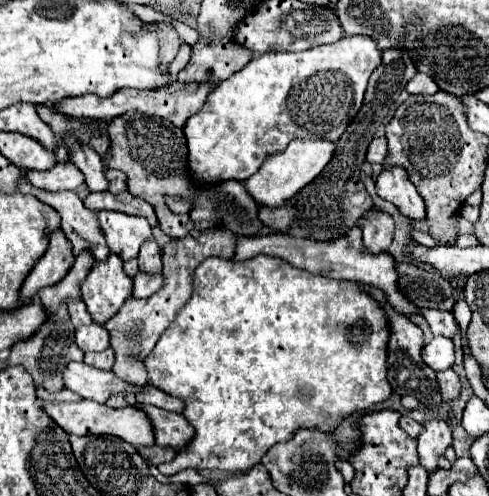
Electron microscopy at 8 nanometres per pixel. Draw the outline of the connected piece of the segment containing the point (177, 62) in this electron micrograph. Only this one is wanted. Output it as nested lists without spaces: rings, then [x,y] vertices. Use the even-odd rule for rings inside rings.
[[[186,43],[180,47],[180,50],[174,59],[174,61],[170,64],[168,71],[172,76],[172,81],[177,80],[177,75],[184,66],[189,62],[191,56],[191,47]]]

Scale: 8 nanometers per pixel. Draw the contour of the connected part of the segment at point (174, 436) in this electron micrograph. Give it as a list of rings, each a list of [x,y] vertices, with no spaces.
[[[136,404],[134,408],[142,408],[142,412],[150,418],[158,446],[182,448],[194,434],[192,426],[188,424],[188,420],[182,414],[168,412],[168,410],[156,408],[156,406],[142,406],[142,404]]]

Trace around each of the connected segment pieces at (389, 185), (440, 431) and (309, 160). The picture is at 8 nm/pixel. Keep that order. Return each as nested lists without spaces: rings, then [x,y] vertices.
[[[384,166],[376,178],[376,194],[390,200],[404,216],[420,220],[426,216],[426,206],[422,196],[416,192],[406,170],[402,166]]]
[[[430,414],[430,420],[422,424],[422,432],[418,434],[420,464],[428,472],[436,470],[438,468],[436,458],[442,456],[450,444],[452,444],[452,432],[448,422],[438,414]]]
[[[292,140],[286,150],[272,154],[264,160],[264,164],[260,166],[260,170],[256,174],[252,174],[248,180],[244,180],[242,184],[246,186],[246,192],[262,206],[282,206],[284,202],[288,202],[290,198],[294,198],[294,194],[298,194],[298,190],[302,190],[304,186],[308,186],[322,170],[324,166],[330,162],[334,154],[334,142],[328,140]]]

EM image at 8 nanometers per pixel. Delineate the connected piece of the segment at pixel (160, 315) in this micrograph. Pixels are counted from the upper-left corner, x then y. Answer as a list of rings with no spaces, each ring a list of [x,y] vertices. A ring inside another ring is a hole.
[[[192,230],[180,240],[170,240],[162,248],[162,262],[164,262],[164,276],[166,284],[162,290],[152,294],[150,298],[128,298],[124,306],[104,324],[110,334],[110,346],[114,348],[115,362],[112,372],[122,378],[124,382],[130,382],[134,386],[144,386],[148,382],[144,358],[152,352],[156,346],[160,334],[172,324],[176,314],[182,310],[182,306],[192,296],[192,272],[194,268],[208,256],[218,256],[230,260],[234,256],[234,244],[236,236],[228,230]]]

